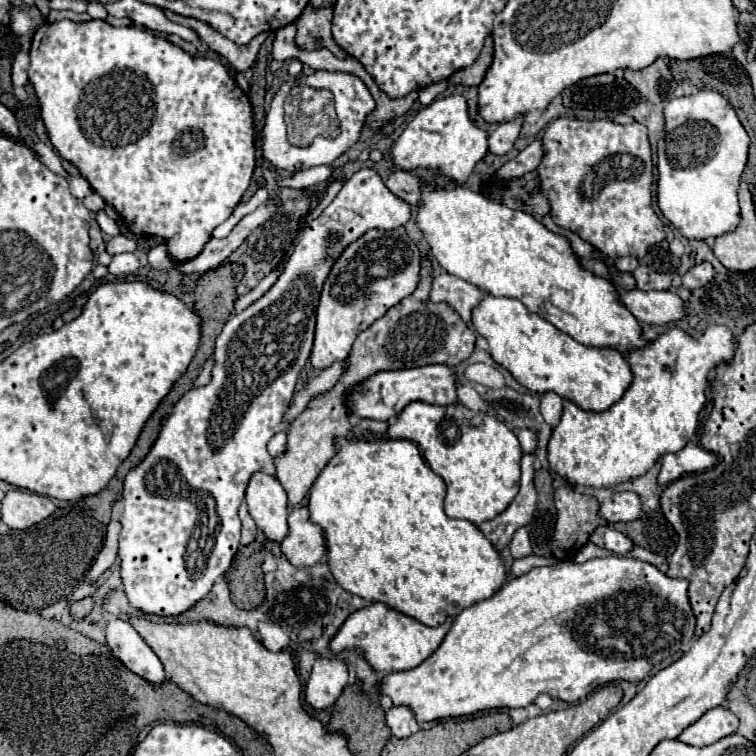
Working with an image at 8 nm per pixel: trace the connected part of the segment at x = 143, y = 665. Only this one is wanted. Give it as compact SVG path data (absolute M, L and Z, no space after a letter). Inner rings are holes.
M121 618L111 620L105 628L105 636L113 654L131 672L135 672L137 676L145 678L151 684L161 684L167 680L161 660L127 620L121 620Z

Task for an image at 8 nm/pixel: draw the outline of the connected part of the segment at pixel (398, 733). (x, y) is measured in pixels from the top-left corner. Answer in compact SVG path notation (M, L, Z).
M393 706L385 718L387 718L387 726L391 728L391 734L395 738L407 738L417 730L415 718L407 706Z

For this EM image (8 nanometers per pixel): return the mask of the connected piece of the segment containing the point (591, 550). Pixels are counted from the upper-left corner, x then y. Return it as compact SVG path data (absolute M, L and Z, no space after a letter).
M587 542L587 544L581 548L581 552L575 556L575 560L577 560L577 562L587 562L587 560L591 560L591 558L603 558L603 556L609 556L609 554L611 554L609 550L603 550L603 548L595 546L593 542Z

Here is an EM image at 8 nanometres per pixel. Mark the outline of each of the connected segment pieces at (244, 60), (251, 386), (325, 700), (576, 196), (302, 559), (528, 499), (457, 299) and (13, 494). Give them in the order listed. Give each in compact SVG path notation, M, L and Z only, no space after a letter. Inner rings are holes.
M165 10L167 18L177 22L177 24L183 24L183 26L189 26L193 30L197 30L197 34L201 36L201 40L213 50L217 52L219 56L223 56L237 72L243 72L247 70L253 62L255 62L255 56L259 52L259 46L263 44L263 40L269 36L269 32L261 32L259 36L255 36L249 44L245 46L239 46L235 42L231 42L229 38L225 38L223 34L219 34L217 30L213 30L209 24L197 20L197 18L187 18L187 16L181 16L181 14L173 14L169 10Z
M363 168L353 174L337 198L315 218L311 220L301 240L295 244L293 254L287 258L283 272L277 282L251 306L243 312L231 316L223 326L215 342L215 368L213 380L203 388L189 390L173 408L171 416L165 420L157 442L145 460L133 468L125 478L123 490L123 514L119 522L123 524L119 538L119 556L121 556L121 578L129 602L145 614L157 616L177 616L189 610L197 600L205 598L213 582L231 566L231 560L239 548L241 522L237 516L239 504L245 500L245 490L249 478L255 472L265 472L275 476L273 456L267 452L267 442L281 430L287 430L285 410L291 402L297 378L301 368L307 364L307 358L313 348L315 332L315 312L319 296L333 268L333 262L341 256L345 246L353 244L367 230L395 230L411 220L411 206L397 198L371 168ZM187 494L211 494L215 510L211 514L211 538L203 544L201 556L189 558L189 540L199 524L199 510L187 498Z
M317 658L305 686L305 700L313 710L327 710L335 704L347 684L347 666L341 660Z
M557 118L551 122L543 134L543 158L537 166L539 190L549 200L553 222L565 230L579 234L585 242L593 244L597 250L611 258L635 256L643 258L649 246L665 238L663 222L653 210L653 160L651 144L647 138L647 126L633 124L615 124L611 120L585 122L575 118Z
M297 506L289 514L289 536L281 542L285 558L297 566L307 568L321 562L327 554L325 532L309 520L307 506Z
M523 454L519 494L515 496L515 500L509 504L505 512L501 512L493 520L479 524L483 534L493 542L493 546L499 552L509 544L517 528L530 524L531 516L536 511L537 491L533 486L533 474L535 474L533 462L535 462L535 454Z
M441 272L433 280L431 288L431 300L433 302L447 302L457 310L457 314L463 318L467 326L471 326L471 312L481 302L485 292L475 284L469 284L457 276L451 276L447 272Z
M12 489L1 502L3 522L13 530L25 530L55 512L51 498L24 489Z

